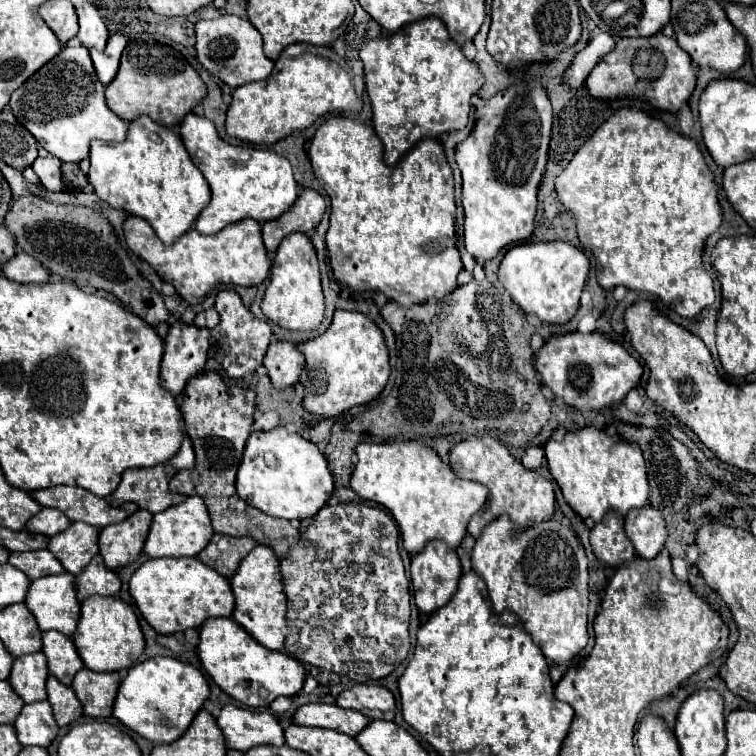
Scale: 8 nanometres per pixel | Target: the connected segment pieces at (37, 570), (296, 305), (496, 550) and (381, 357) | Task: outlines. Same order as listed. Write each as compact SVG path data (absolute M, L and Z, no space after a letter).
M36 550L36 552L10 552L8 560L14 568L22 570L30 580L62 574L64 566L48 552L48 550Z
M290 234L282 240L282 246L276 250L276 258L270 270L270 284L264 292L262 312L266 318L278 326L294 332L312 332L320 326L324 314L324 296L320 286L320 270L316 260L316 250L304 234Z
M498 518L498 520L490 522L490 526L486 526L486 532L482 532L482 536L476 540L476 546L474 546L474 550L472 550L472 570L486 582L494 614L502 614L502 610L514 612L514 614L520 618L524 630L532 636L534 644L542 650L542 654L544 654L552 664L572 662L572 660L584 650L584 646L588 644L588 620L586 620L586 612L588 612L588 560L586 560L586 554L584 554L584 548L582 548L582 544L580 544L580 540L576 538L574 530L572 530L568 524L562 524L562 522L556 522L556 520L548 520L548 522L538 524L536 528L518 530L510 520Z
M336 310L330 328L308 342L298 344L306 356L302 376L304 408L318 418L334 418L352 406L372 402L386 386L390 376L388 348L380 328L360 312Z

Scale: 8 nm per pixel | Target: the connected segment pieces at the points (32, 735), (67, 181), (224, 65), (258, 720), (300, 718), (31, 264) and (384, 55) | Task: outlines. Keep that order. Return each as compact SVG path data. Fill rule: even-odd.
M46 700L24 704L20 716L14 722L18 742L22 746L44 746L46 748L58 734L58 724L52 718L54 718L52 708Z
M62 164L62 184L66 192L80 192L88 188L88 180L76 164Z
M228 14L214 20L196 22L196 52L200 64L232 88L238 88L248 82L266 80L274 66L274 62L266 58L262 50L260 32L248 20L238 16L228 16Z
M228 704L222 708L216 722L226 738L226 746L232 750L246 752L262 744L284 746L284 730L266 710L244 710Z
M306 704L294 714L294 724L332 728L336 732L356 736L370 720L354 710L344 710L334 704Z
M26 252L16 254L2 270L2 274L18 284L46 284L50 276L50 272Z
M424 18L412 22L410 26L404 26L400 32L392 36L370 40L360 50L360 60L364 62L366 92L372 104L372 124L374 130L378 132L378 138L384 144L384 162L388 166L398 164L422 138L436 138L440 134L466 128L468 114L470 114L470 98L484 84L484 76L478 70L478 66L462 54L462 48L448 36L444 22L438 18Z

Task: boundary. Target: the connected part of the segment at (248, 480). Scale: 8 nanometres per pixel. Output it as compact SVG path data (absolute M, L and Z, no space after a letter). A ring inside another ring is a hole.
M284 426L266 432L252 432L236 474L236 492L248 504L270 516L286 520L312 518L332 496L334 482L326 458L318 452L316 444L290 434Z

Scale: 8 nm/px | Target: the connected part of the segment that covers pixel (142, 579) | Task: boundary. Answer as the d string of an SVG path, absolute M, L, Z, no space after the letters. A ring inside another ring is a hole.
M150 558L130 578L130 596L134 598L140 614L160 634L176 634L188 628L200 628L208 618L230 616L234 610L234 596L228 578L208 568L196 558Z

